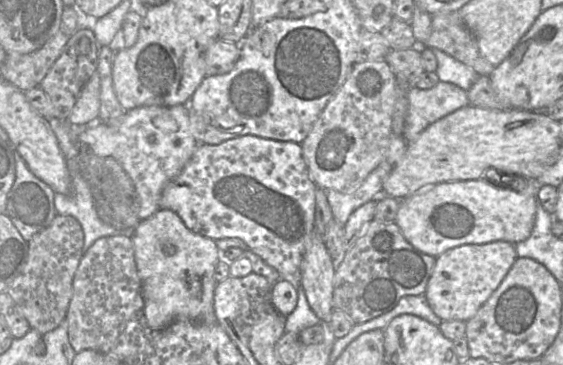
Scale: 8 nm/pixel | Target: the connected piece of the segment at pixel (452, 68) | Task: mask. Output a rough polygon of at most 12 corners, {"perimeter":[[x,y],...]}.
{"perimeter":[[439,49],[435,72],[440,81],[467,92],[480,75]]}

